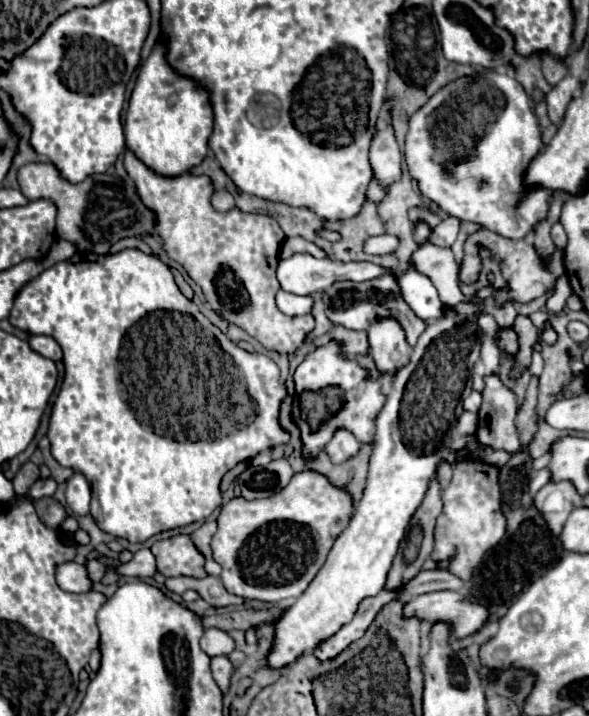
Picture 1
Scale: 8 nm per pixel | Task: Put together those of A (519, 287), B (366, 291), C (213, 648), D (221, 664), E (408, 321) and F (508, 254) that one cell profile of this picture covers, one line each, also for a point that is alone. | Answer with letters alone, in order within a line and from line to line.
A F
B E
C
D

